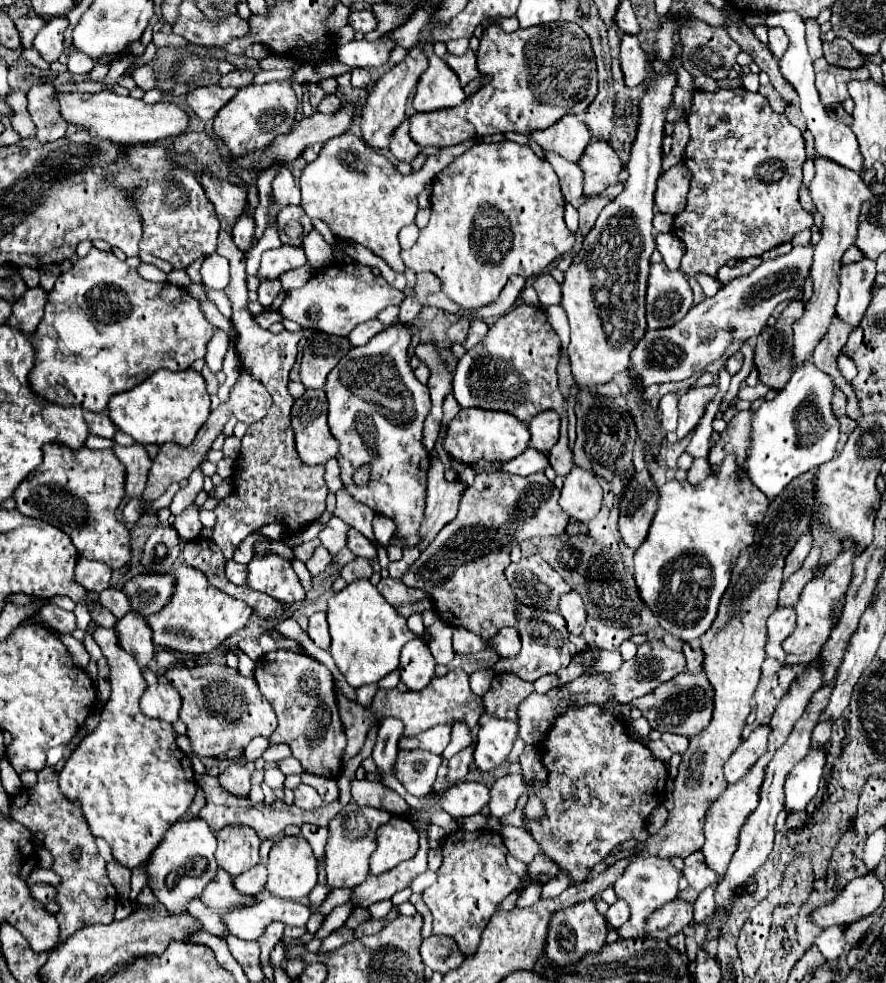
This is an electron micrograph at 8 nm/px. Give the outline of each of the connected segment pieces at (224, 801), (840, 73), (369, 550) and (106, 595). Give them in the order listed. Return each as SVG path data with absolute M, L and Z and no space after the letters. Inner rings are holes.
M209 774L201 776L199 784L207 796L207 804L201 808L197 818L203 818L211 826L213 832L219 832L227 824L245 824L245 826L251 826L261 840L277 840L283 836L283 830L291 824L301 826L305 822L311 822L311 824L319 824L321 827L328 827L329 820L335 818L337 812L341 810L339 802L331 802L331 804L327 804L315 812L307 812L307 810L301 810L297 806L287 806L283 800L275 800L269 806L265 802L253 804L249 798L235 798L233 794L227 794L227 790L223 790L223 786L219 786L219 780L209 776Z
M825 58L815 60L813 66L815 66L815 76L817 76L815 86L821 94L823 106L827 106L827 108L841 104L843 100L849 98L849 94L847 94L849 80L867 80L869 78L867 68L849 70L849 68L841 68L841 66L831 66Z
M355 528L349 530L349 542L347 542L347 546L351 548L351 552L353 552L355 556L363 556L363 558L367 558L369 562L377 558L375 546L373 546L367 538L363 538L363 534L359 534Z
M107 588L107 590L103 590L99 602L101 602L103 606L107 606L117 618L123 618L123 616L131 610L131 608L129 608L129 598L127 598L121 590L117 590L117 588Z

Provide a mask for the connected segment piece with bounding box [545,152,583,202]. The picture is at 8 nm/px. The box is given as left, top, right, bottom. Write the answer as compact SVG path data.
M545 152L545 158L555 168L557 176L561 180L563 198L567 202L579 200L583 196L583 170L579 170L579 164L559 158L557 154L551 154L551 152Z

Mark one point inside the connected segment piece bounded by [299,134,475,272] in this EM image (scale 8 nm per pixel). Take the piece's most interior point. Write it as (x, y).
(357, 192)

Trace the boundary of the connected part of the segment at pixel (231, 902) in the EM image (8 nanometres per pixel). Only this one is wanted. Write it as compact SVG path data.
M221 868L217 870L215 880L209 882L205 892L201 894L201 900L205 902L205 906L209 906L217 912L225 912L231 908L241 908L241 906L247 908L247 906L253 906L257 902L255 896L239 894L233 886L233 878Z

